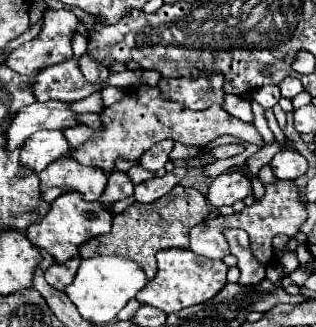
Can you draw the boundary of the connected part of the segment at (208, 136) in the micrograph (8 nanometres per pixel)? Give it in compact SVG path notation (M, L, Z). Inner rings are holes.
M139 87L127 91L121 101L103 109L99 117L103 131L99 131L93 141L87 141L71 151L73 159L77 159L79 163L99 169L115 169L113 165L119 157L139 159L147 149L151 149L151 145L163 139L173 139L191 147L205 147L221 135L233 135L237 139L263 145L261 135L251 123L243 123L241 119L231 117L227 111L223 111L223 107L211 105L205 111L191 111L183 103L163 99L159 87Z

